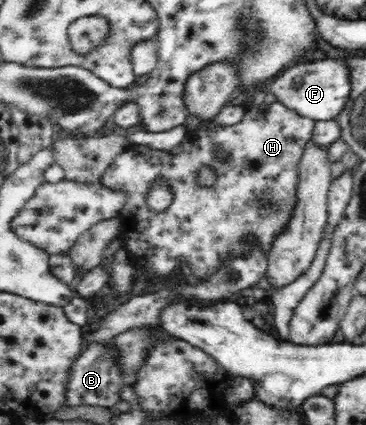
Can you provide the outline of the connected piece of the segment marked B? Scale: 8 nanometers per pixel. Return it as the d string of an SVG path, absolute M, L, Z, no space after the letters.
M106 344L92 345L75 359L69 371L69 381L67 383L67 403L68 406L102 406L112 408L116 401L120 401L120 385L122 385L122 375L119 373L119 366L114 357L116 352L105 348Z

